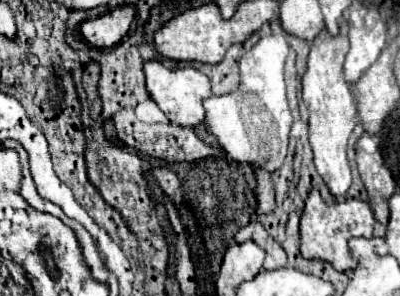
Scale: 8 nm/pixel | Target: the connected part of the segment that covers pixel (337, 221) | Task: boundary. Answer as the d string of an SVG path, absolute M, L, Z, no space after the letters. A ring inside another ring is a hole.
M311 191L309 199L305 203L305 211L301 217L301 255L305 259L319 259L331 263L337 271L351 271L355 269L357 261L351 257L347 241L351 237L373 237L373 225L375 217L371 213L369 203L347 199L343 203L327 205L319 191Z

